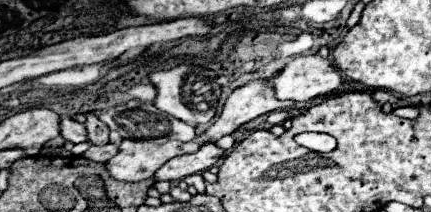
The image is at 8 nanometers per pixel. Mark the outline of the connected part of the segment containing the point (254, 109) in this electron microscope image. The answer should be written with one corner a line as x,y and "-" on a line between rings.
271,77
269,79
251,79
243,85
239,85
229,95
217,121
213,125
209,125
203,135
197,135
195,141
199,145
203,145
213,137
213,143
215,143
221,135
231,133
239,125
243,125
259,115
277,111
279,107
289,109
291,103
287,103
283,99
275,99
275,95
271,95

